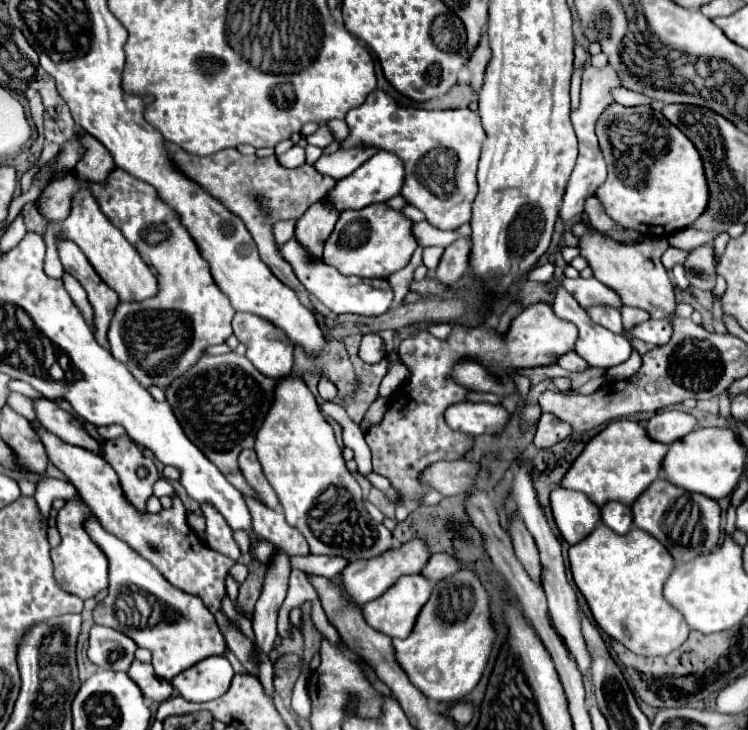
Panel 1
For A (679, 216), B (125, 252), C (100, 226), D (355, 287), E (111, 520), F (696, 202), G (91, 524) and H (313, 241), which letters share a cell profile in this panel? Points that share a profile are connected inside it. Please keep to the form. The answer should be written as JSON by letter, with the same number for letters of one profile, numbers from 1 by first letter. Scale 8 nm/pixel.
{"A":1,"B":2,"C":2,"D":3,"E":4,"F":1,"G":5,"H":6}

